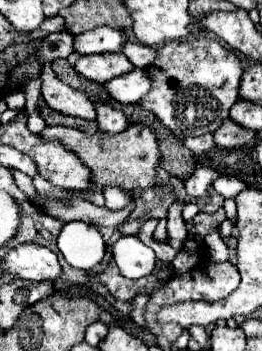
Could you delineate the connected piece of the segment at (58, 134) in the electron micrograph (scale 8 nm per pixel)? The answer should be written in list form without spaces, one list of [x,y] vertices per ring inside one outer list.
[[[143,125],[127,127],[117,135],[85,135],[71,127],[45,127],[39,137],[43,141],[59,141],[65,149],[73,151],[85,167],[91,169],[91,183],[99,187],[123,187],[123,189],[151,189],[157,183],[155,169],[159,167],[157,137]]]

